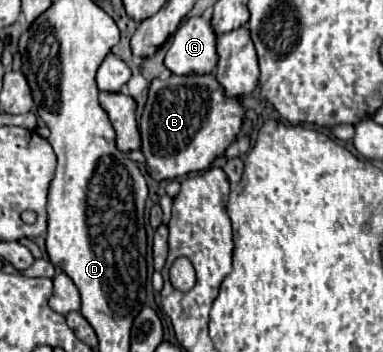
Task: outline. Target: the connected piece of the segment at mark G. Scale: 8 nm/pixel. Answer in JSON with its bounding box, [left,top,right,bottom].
[164,16,216,76]

